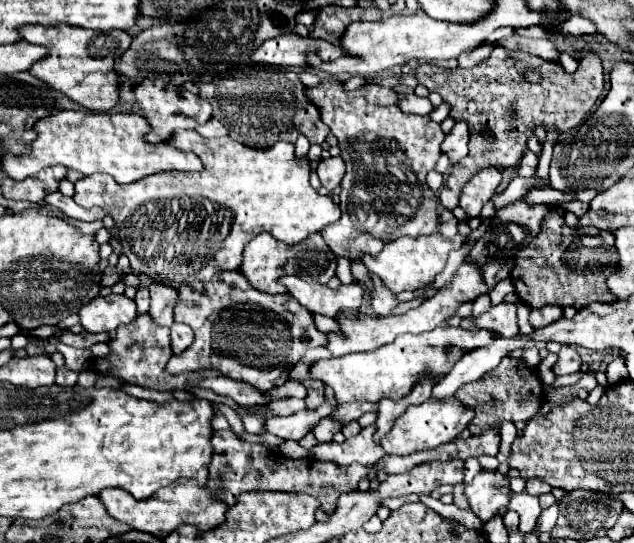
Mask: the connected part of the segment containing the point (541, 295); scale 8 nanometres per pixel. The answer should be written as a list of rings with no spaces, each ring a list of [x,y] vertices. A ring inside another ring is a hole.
[[[542,228],[514,260],[510,278],[518,298],[530,308],[550,304],[580,310],[592,302],[610,302],[610,296],[604,292],[604,280],[610,276],[612,268],[616,268],[614,234],[600,232],[598,236],[584,236],[574,228],[548,234],[548,230]]]

